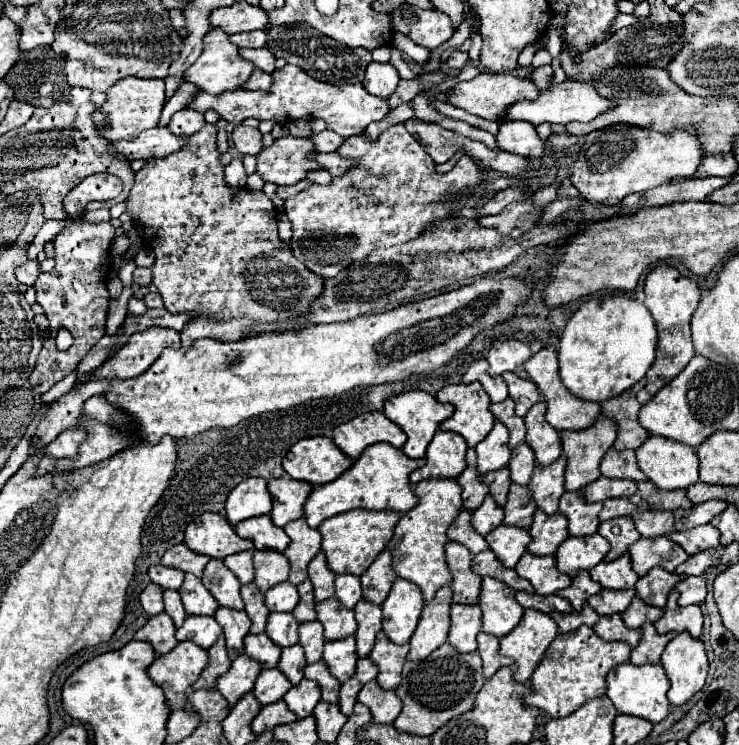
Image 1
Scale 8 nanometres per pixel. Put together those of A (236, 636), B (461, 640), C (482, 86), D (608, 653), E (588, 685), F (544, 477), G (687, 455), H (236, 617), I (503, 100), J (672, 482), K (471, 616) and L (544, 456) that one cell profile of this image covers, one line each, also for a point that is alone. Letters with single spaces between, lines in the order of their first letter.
A H
B K
C I
D E
F
G J
L

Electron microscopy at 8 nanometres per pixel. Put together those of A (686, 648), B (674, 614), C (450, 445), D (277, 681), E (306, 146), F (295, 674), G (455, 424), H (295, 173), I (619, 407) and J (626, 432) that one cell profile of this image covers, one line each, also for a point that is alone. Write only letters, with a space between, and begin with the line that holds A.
A
B
C
D
E H
F
G
I J

